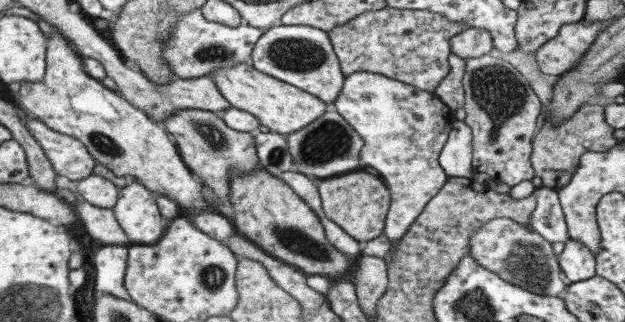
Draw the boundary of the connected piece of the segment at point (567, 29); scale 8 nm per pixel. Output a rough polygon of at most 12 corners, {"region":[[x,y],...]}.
{"region":[[579,21],[533,54],[541,73],[569,73],[608,24]]}

